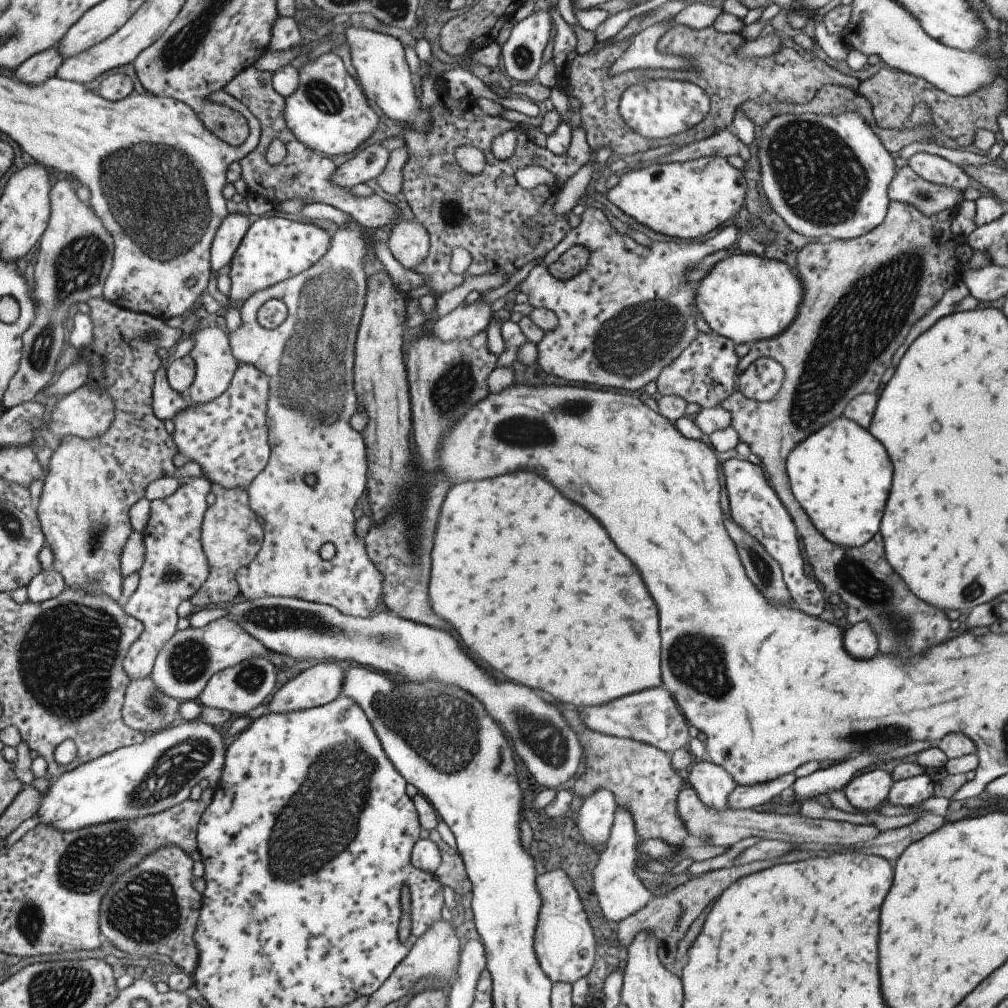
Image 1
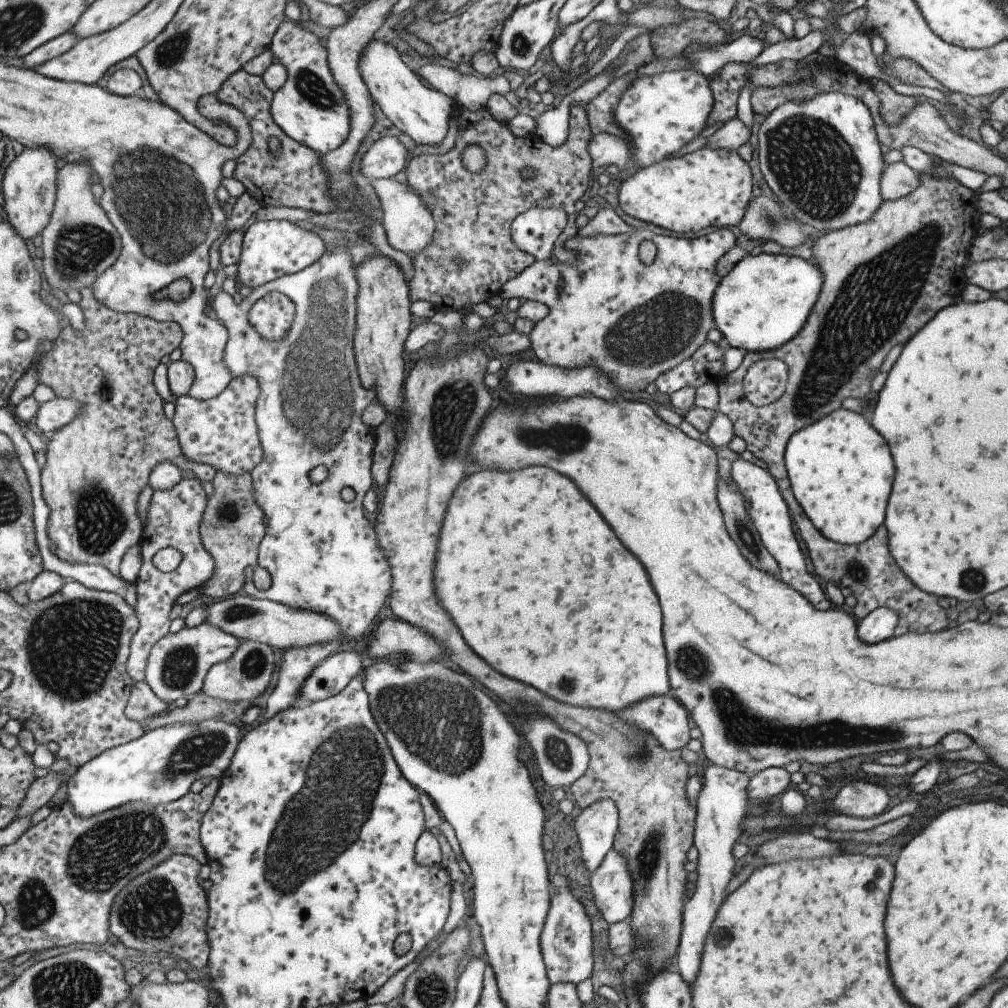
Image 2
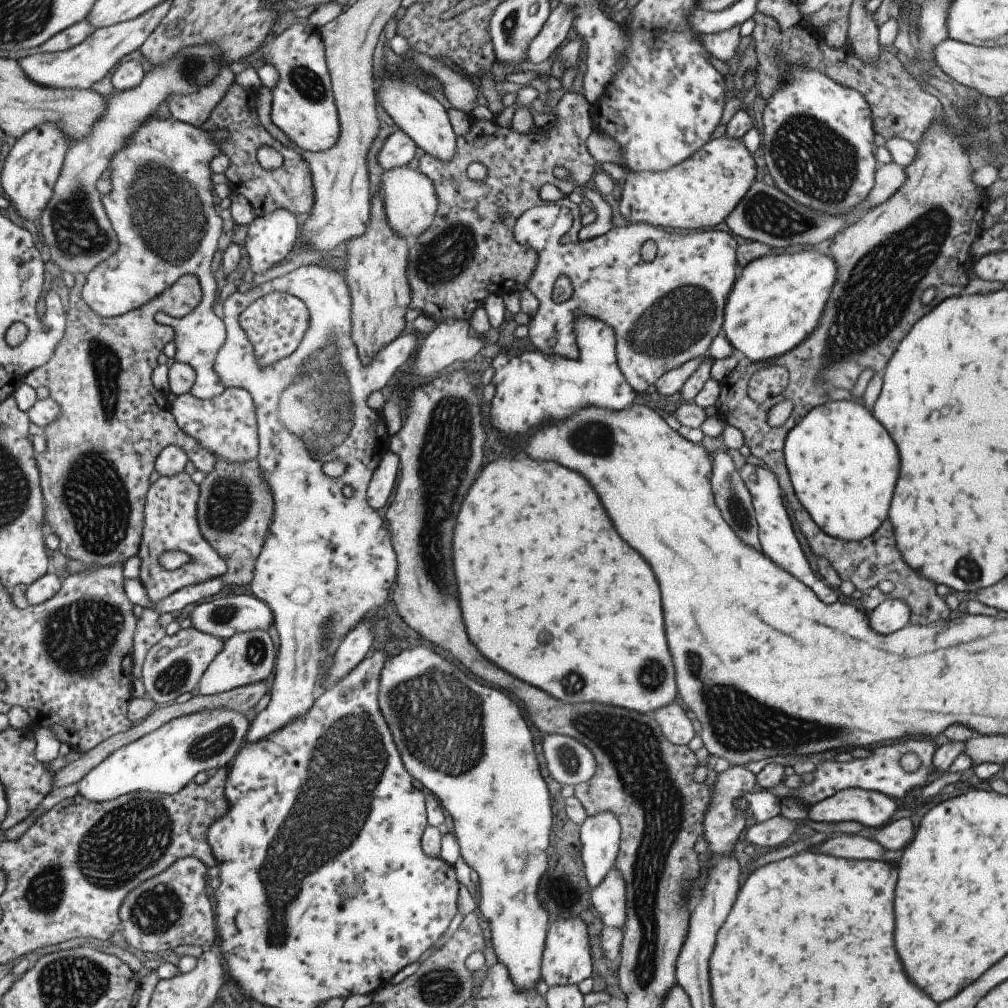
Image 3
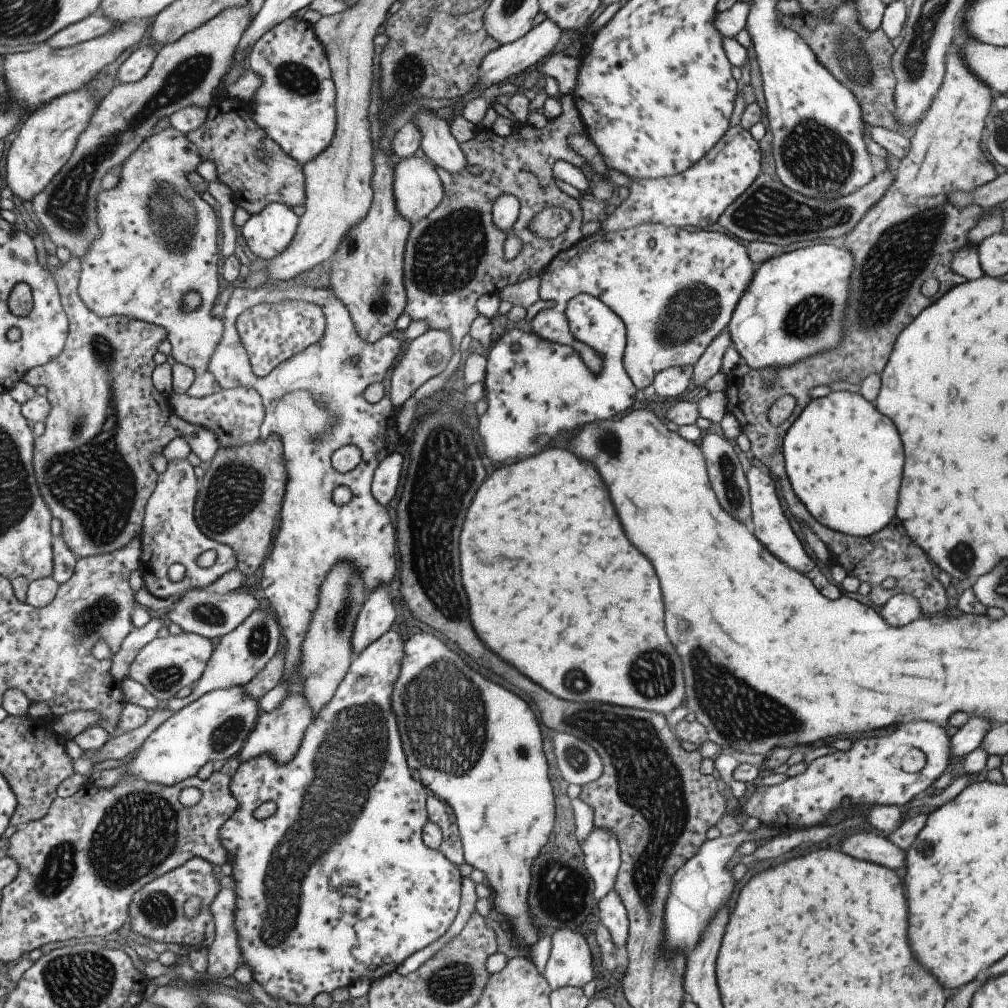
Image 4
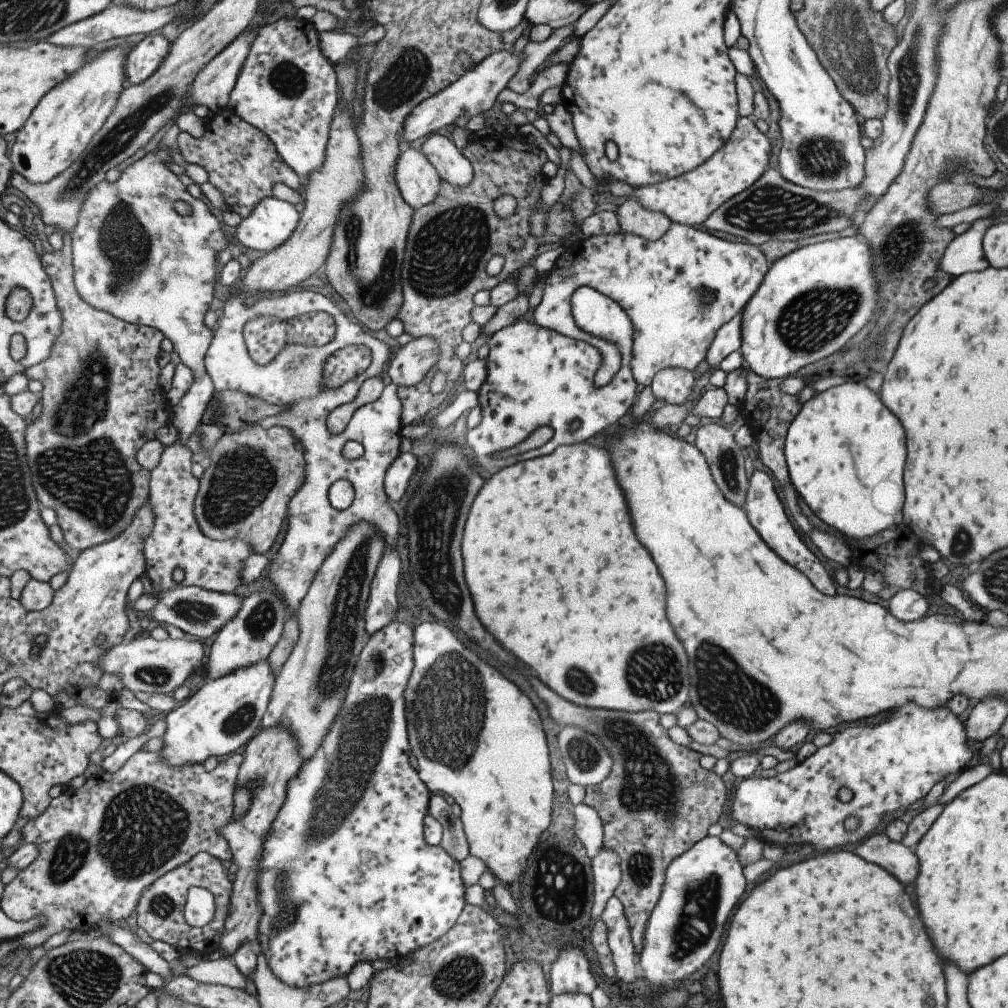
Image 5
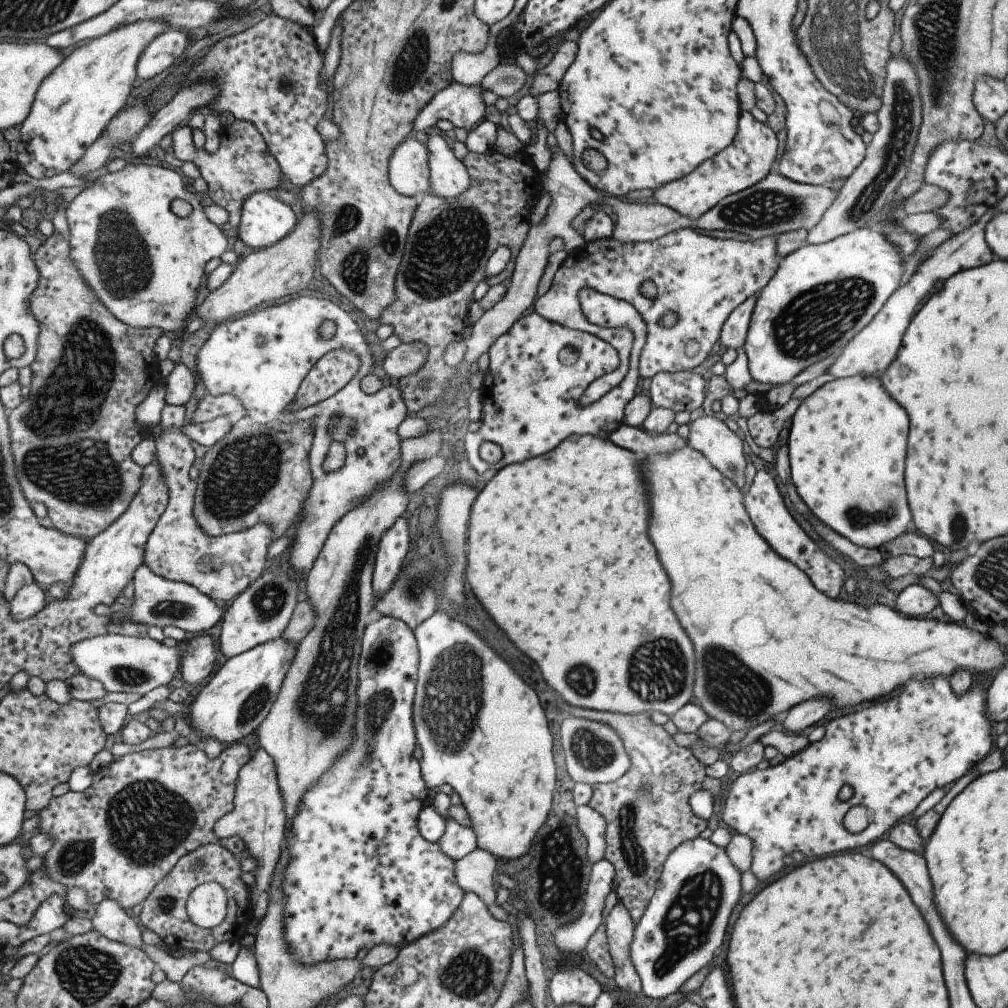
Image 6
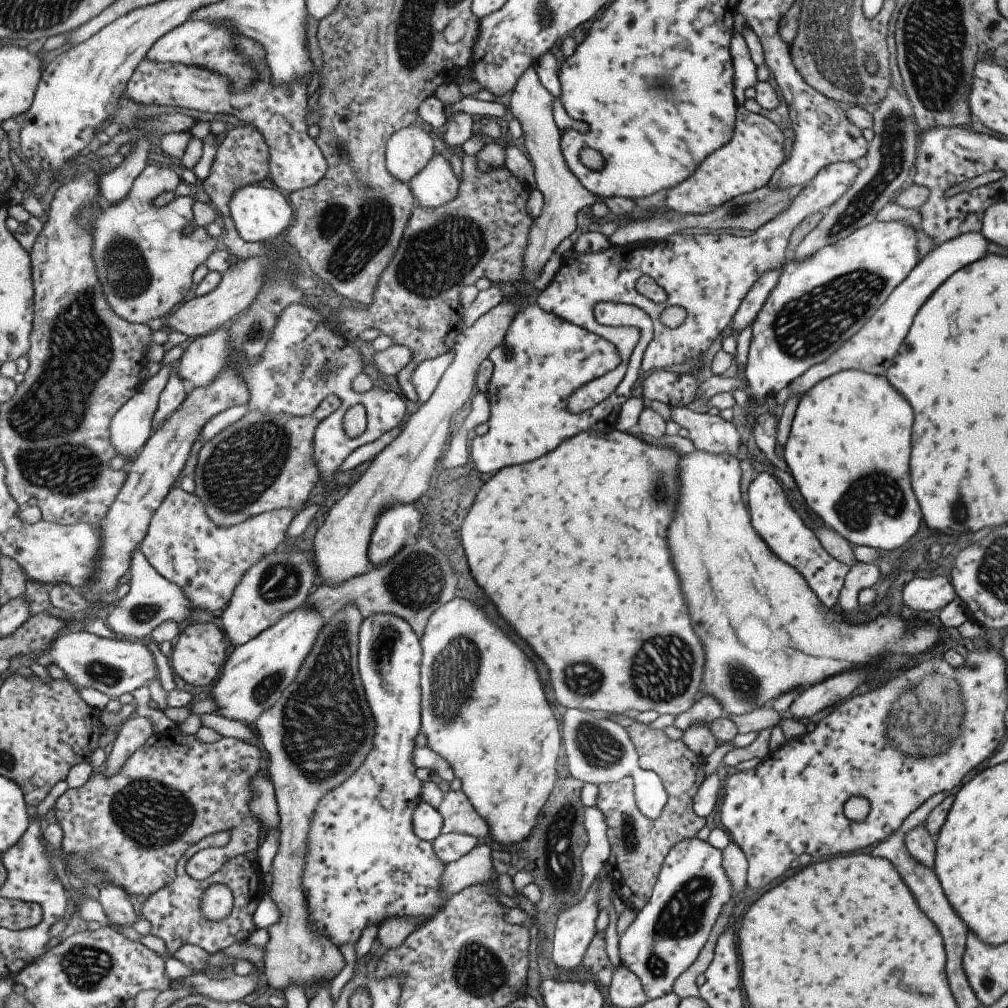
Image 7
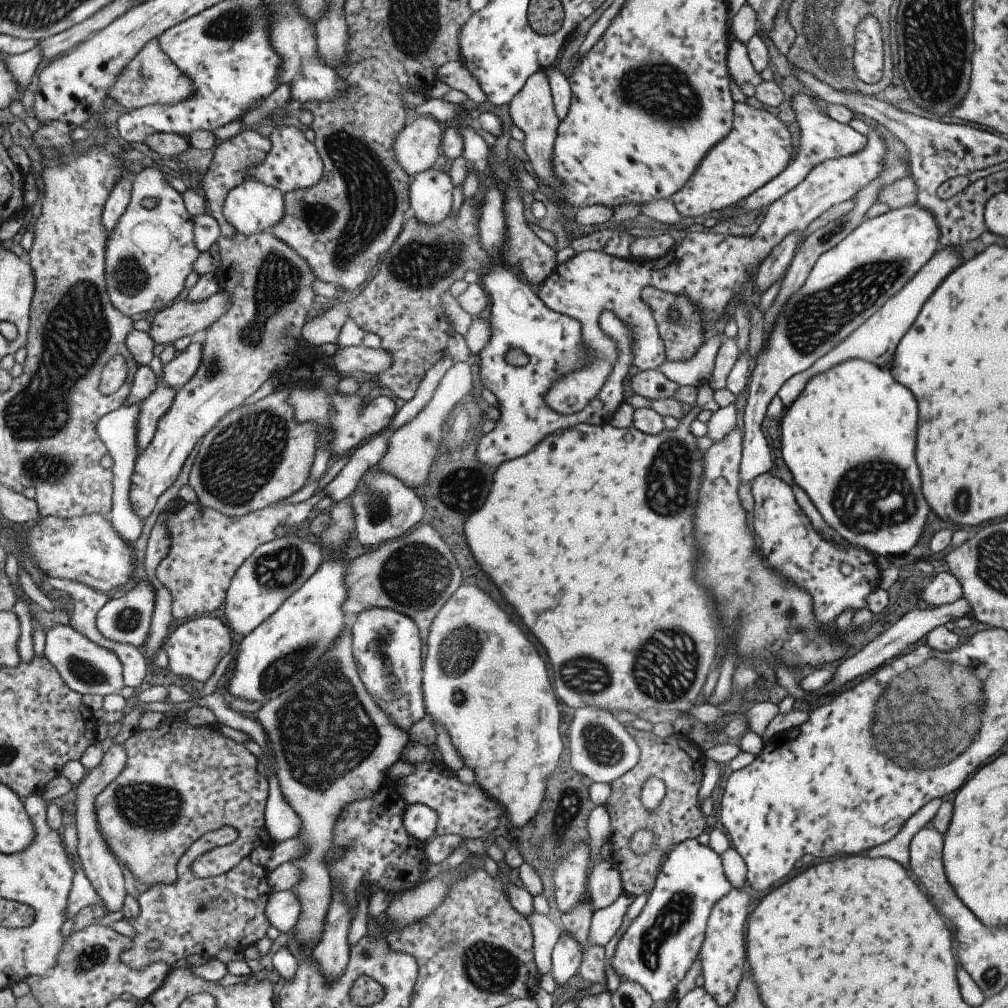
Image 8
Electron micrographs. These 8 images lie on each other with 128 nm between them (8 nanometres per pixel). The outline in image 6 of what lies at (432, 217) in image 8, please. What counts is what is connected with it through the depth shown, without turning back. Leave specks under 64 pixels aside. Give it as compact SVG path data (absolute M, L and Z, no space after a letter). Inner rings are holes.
M431 134L423 141L427 148L429 192L439 198L455 198L469 186L469 174L441 136Z

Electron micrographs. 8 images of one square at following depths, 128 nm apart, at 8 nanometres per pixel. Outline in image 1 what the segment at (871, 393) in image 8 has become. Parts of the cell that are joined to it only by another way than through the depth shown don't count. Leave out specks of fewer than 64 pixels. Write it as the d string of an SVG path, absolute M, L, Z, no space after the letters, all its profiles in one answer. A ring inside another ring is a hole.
M843 416L835 418L789 452L785 470L795 500L831 544L858 547L879 530L893 472L883 446L868 429Z

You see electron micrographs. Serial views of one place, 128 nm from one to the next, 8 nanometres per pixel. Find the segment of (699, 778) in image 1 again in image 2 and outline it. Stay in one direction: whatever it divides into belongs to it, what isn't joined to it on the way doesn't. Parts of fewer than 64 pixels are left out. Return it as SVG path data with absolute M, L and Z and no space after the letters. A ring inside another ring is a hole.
M707 766L700 772L702 786L698 790L694 817L694 834L692 844L697 849L697 868L695 872L695 892L682 907L682 922L680 925L680 940L673 969L689 986L698 976L701 954L707 934L716 918L718 909L727 898L727 885L735 875L735 858L732 854L738 836L742 834L742 821L746 814L746 787L749 776L745 773L719 767Z

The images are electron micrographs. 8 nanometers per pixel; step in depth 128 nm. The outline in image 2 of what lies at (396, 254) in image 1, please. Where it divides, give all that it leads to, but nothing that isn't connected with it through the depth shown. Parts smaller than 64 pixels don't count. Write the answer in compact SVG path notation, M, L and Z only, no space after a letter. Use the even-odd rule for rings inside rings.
M393 178L373 179L371 187L381 203L381 225L385 232L387 243L391 248L405 253L412 258L431 241L434 223L429 208L418 192L408 184L397 182Z

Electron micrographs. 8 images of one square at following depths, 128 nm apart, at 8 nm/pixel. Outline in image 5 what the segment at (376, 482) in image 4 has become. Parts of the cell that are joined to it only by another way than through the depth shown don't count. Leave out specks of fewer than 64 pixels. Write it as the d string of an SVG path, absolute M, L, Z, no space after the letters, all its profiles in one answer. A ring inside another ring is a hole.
M399 452L397 458L387 466L383 476L383 490L388 501L395 502L405 494L407 484L413 478L415 470L417 470L415 456L411 453Z

